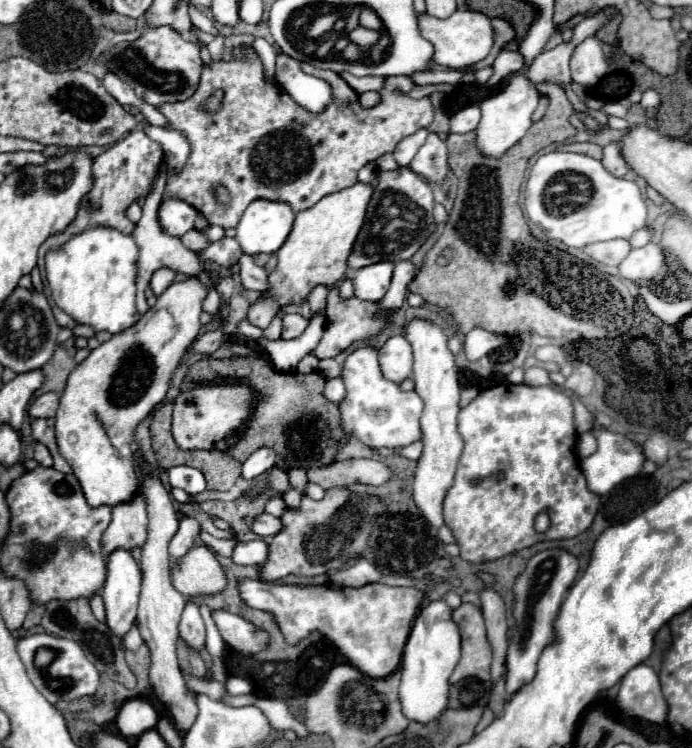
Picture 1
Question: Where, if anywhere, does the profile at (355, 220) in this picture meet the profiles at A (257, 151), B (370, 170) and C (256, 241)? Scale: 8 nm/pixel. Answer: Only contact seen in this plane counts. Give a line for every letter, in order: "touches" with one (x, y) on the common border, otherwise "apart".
A: touches (326, 195)
B: touches (364, 183)
C: touches (288, 235)

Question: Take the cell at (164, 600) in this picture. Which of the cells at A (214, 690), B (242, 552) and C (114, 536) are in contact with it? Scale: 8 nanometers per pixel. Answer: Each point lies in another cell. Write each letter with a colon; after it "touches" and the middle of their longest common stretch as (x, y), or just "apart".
A: touches (189, 686)
B: apart
C: touches (147, 518)

